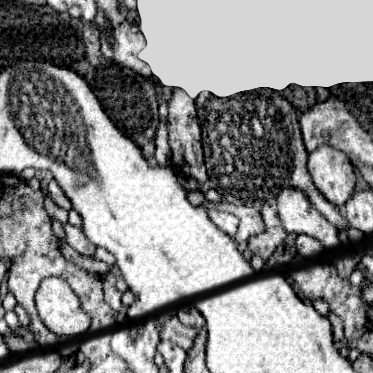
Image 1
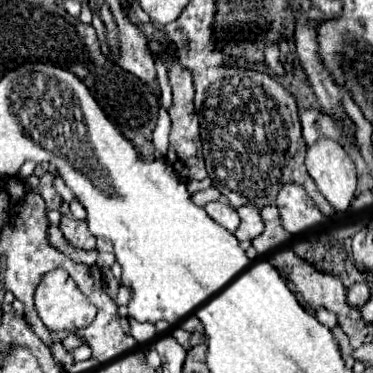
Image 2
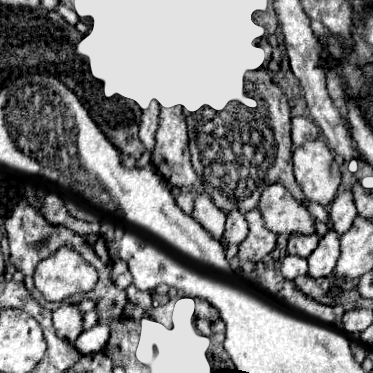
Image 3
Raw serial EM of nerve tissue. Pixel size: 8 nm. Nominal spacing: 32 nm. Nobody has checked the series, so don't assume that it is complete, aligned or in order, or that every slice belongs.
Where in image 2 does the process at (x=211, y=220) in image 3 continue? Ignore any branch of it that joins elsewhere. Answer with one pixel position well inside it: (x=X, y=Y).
(x=220, y=211)

